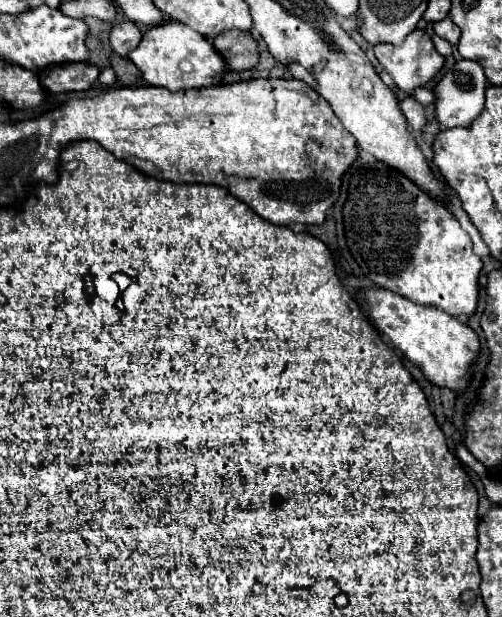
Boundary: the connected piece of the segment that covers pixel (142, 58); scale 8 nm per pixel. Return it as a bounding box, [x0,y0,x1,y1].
[128,21,228,93]

